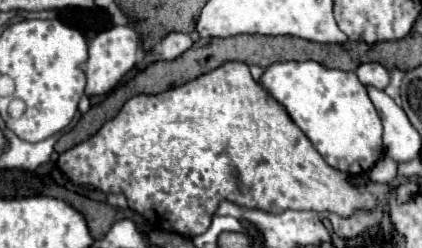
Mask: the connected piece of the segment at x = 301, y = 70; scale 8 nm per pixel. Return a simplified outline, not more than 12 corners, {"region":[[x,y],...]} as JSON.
{"region":[[316,61],[260,83],[330,167],[384,155],[382,121],[354,73]]}

